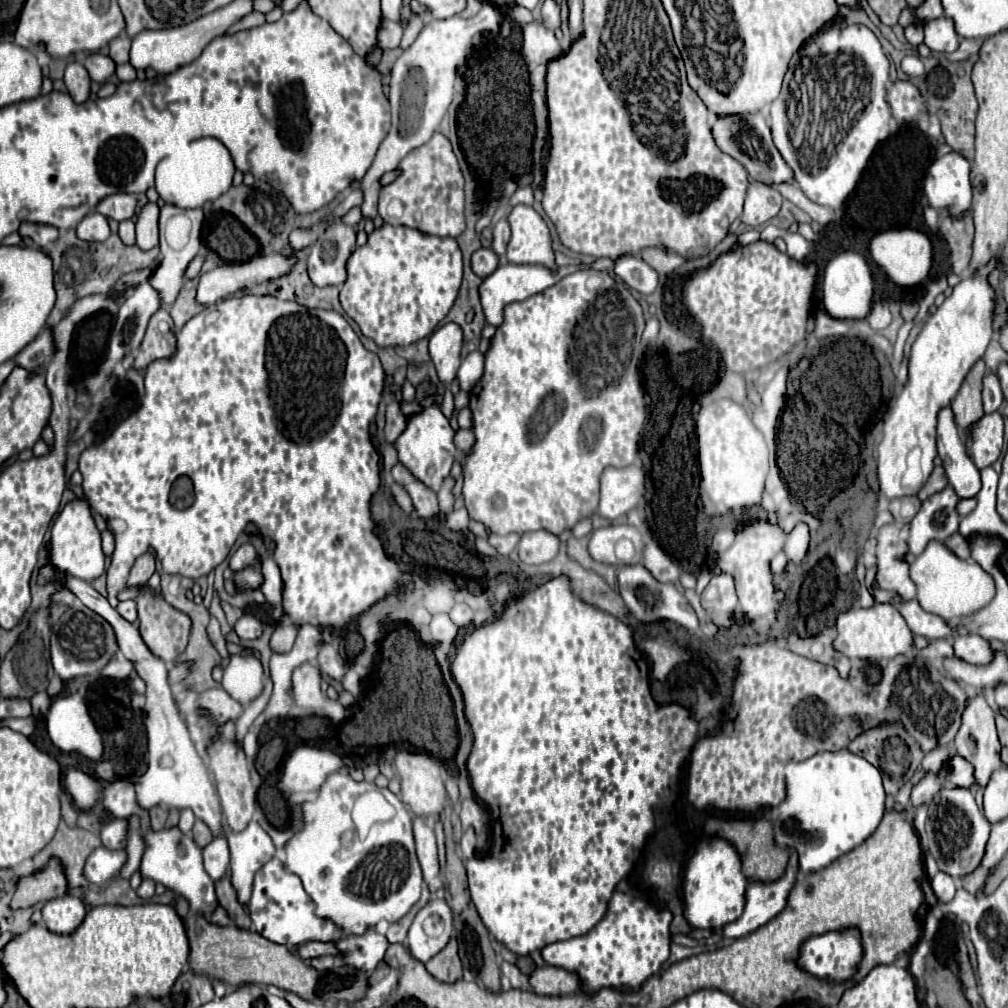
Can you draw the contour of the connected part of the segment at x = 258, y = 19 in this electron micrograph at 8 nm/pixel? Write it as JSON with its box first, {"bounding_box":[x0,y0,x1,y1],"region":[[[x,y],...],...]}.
{"bounding_box":[227,11,266,33],"region":[[[253,11],[249,13],[247,17],[243,17],[243,21],[239,21],[237,25],[233,25],[227,33],[233,33],[233,31],[241,31],[241,29],[251,29],[251,27],[257,27],[257,25],[262,25],[266,22],[265,15],[259,13],[259,11]]]}

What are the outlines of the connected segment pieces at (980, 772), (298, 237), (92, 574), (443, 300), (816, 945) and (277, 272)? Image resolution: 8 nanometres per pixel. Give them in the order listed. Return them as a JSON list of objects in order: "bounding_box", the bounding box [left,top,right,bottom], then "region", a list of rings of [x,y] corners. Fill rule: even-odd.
[{"bounding_box":[955,693,1001,785],"region":[[[977,693],[967,699],[963,711],[963,725],[955,737],[957,753],[963,755],[975,767],[975,779],[979,785],[987,785],[991,773],[1001,767],[1001,745],[995,729],[995,711],[987,705],[983,693]],[[973,737],[977,747],[971,749],[967,739]]]},{"bounding_box":[289,229,315,249],"region":[[[295,229],[289,237],[291,241],[291,247],[293,249],[303,249],[303,247],[309,247],[313,241],[315,241],[315,229]]]},{"bounding_box":[51,499,105,581],"region":[[[85,499],[69,501],[61,509],[61,513],[55,517],[55,523],[51,527],[51,561],[59,571],[85,581],[93,581],[105,571],[105,565],[103,565],[105,557],[101,551],[101,533],[95,527],[93,513]]]},{"bounding_box":[339,223,463,347],"region":[[[383,223],[383,227],[373,229],[367,243],[357,247],[347,259],[347,281],[341,285],[339,301],[343,311],[359,325],[361,333],[377,343],[377,347],[399,347],[411,345],[435,331],[439,321],[449,313],[461,285],[463,261],[459,245],[453,237],[427,235],[419,229],[405,225],[393,227]]]},{"bounding_box":[799,929,863,983],"region":[[[847,929],[807,939],[799,955],[799,965],[819,979],[829,977],[835,983],[841,983],[855,973],[861,955],[863,949],[859,933]]]},{"bounding_box":[195,253,295,305],"region":[[[279,253],[255,257],[247,263],[221,263],[217,269],[201,273],[195,301],[199,305],[213,305],[243,287],[281,277],[293,263],[295,259],[287,259]]]}]

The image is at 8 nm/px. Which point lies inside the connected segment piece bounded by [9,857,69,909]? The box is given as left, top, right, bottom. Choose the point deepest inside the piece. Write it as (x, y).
(51, 881)

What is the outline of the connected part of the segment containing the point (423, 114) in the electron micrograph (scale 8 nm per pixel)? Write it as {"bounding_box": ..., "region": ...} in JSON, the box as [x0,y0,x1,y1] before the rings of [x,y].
{"bounding_box":[361,17,471,217],"region":[[[449,17],[449,19],[437,19],[425,25],[415,39],[415,43],[401,53],[401,57],[395,61],[391,71],[391,131],[379,145],[379,151],[375,155],[375,161],[371,169],[361,179],[361,191],[363,191],[363,203],[361,211],[363,217],[375,217],[377,215],[377,197],[381,189],[381,177],[393,169],[397,169],[399,161],[415,147],[427,143],[431,135],[437,131],[439,121],[447,113],[447,107],[453,99],[453,83],[457,77],[459,63],[465,61],[465,55],[469,51],[471,39],[467,37],[467,19],[461,17]]]}

